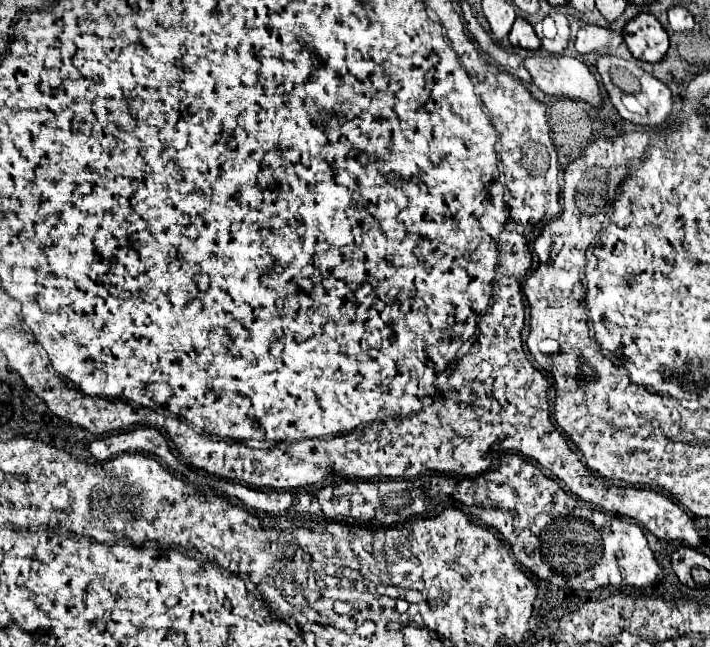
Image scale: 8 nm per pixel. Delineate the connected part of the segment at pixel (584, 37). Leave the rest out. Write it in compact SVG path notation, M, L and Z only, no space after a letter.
M588 24L582 26L576 34L576 50L586 54L586 52L604 52L612 40L612 30Z

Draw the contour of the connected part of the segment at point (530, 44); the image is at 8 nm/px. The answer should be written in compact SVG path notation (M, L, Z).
M516 18L508 38L510 38L512 46L520 46L520 48L528 48L528 50L538 50L540 48L540 38L536 36L532 24L526 22L524 18Z

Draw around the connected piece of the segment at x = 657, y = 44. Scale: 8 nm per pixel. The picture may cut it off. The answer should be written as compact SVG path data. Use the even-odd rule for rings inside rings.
M638 14L624 26L624 40L634 58L660 62L668 52L668 34L652 14Z

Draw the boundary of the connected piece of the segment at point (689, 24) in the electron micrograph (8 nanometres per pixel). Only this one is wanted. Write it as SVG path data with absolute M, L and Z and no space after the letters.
M684 6L668 8L668 22L674 32L686 32L694 28L694 16Z

